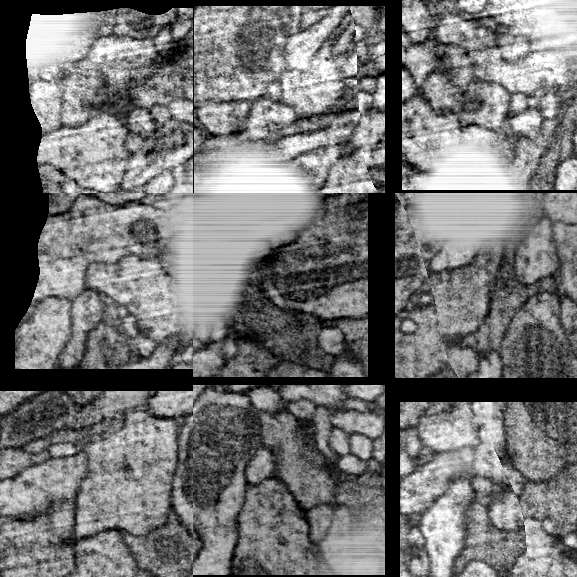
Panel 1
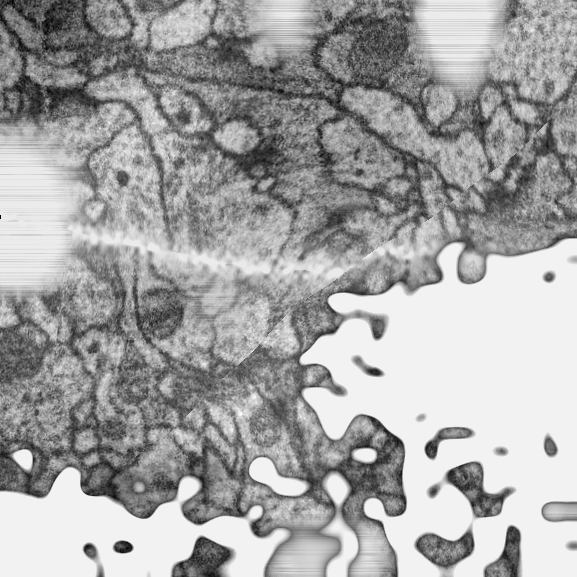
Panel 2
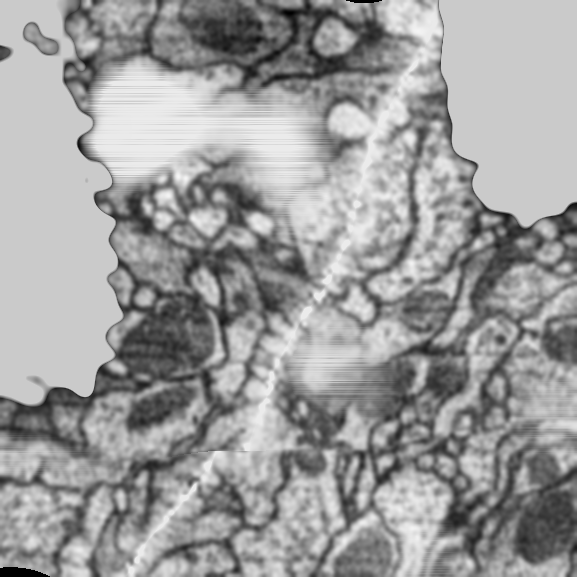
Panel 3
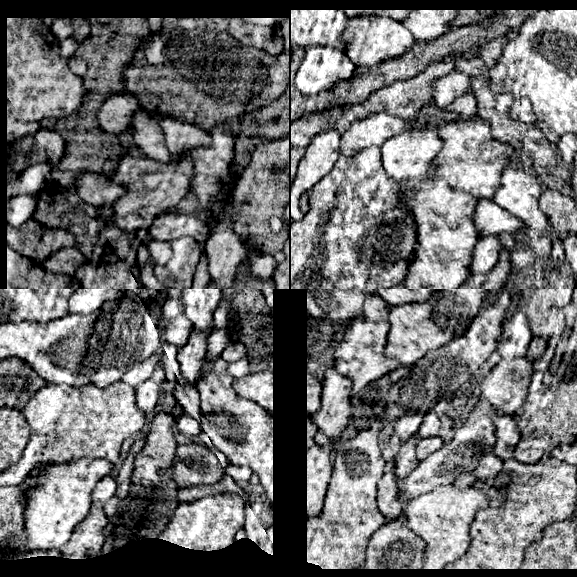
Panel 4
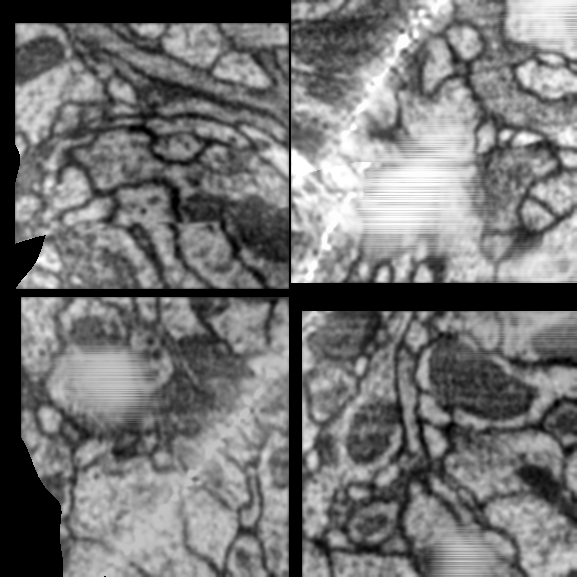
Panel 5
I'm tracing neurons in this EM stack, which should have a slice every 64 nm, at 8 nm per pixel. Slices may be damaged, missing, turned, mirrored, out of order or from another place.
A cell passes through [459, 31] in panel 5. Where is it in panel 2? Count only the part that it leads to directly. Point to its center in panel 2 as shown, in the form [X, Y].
[438, 104]

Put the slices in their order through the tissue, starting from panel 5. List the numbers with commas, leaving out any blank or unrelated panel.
5, 4, 1, 3, 2

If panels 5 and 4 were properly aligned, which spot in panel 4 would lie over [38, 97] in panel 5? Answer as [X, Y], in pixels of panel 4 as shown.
[549, 91]

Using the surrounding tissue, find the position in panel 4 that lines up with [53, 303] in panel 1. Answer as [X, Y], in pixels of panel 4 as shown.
[240, 517]

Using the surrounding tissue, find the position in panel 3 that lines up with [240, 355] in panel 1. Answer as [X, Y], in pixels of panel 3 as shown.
[250, 307]

